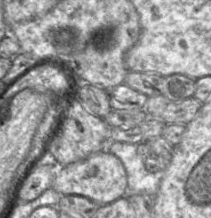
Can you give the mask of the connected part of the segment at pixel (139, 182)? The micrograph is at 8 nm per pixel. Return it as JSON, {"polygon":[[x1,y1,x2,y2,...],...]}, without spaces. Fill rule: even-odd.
{"polygon":[[110,142,106,149,123,163,129,193,156,195,161,182,161,171,152,173,146,170,144,160,137,153,137,144]]}

